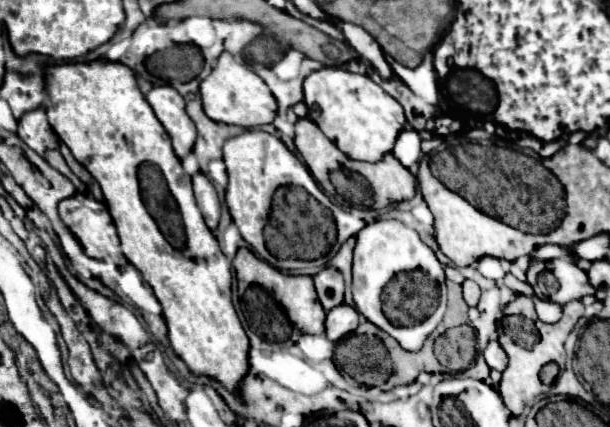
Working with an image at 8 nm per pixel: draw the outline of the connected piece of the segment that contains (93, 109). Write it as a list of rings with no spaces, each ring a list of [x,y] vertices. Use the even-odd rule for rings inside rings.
[[[100,60],[90,64],[58,64],[50,66],[46,72],[46,92],[50,96],[46,108],[48,122],[58,138],[72,150],[74,158],[82,162],[100,184],[106,206],[118,228],[122,252],[128,262],[140,270],[162,304],[162,316],[168,324],[174,354],[186,362],[192,374],[208,376],[220,382],[228,392],[238,394],[250,368],[250,340],[232,304],[230,262],[220,254],[216,238],[206,228],[192,194],[190,176],[174,154],[170,136],[166,136],[158,118],[150,112],[150,104],[146,104],[134,72],[124,64]],[[142,162],[152,162],[164,172],[168,190],[176,198],[186,226],[188,242],[184,250],[176,250],[166,242],[142,202],[138,188],[138,166]]]

